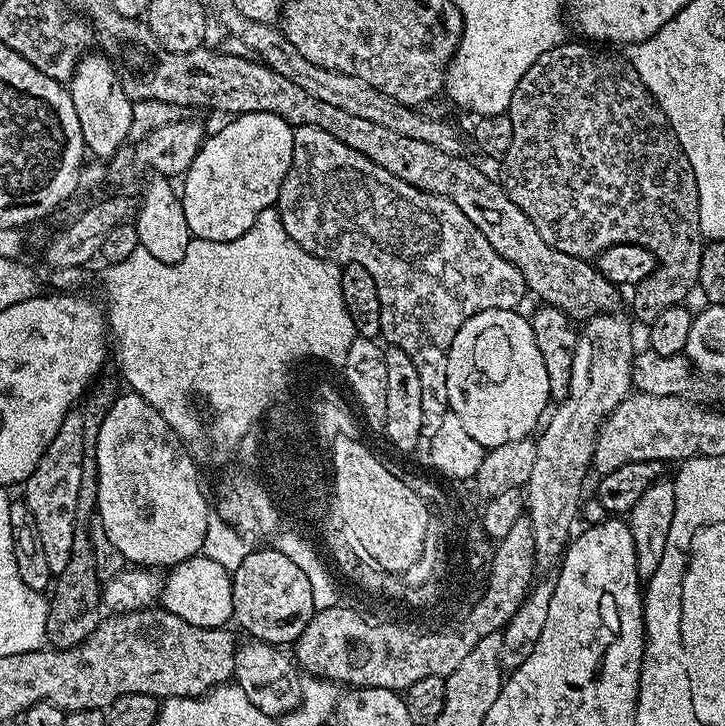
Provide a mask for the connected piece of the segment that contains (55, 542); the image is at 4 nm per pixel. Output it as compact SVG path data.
M73 410L65 415L62 426L56 429L54 442L46 446L34 474L22 485L22 501L33 514L37 522L39 541L42 542L43 553L46 554L47 565L52 574L66 570L66 562L70 562L70 546L74 546L74 526L76 525L76 507L78 506L78 486L82 486L82 438L84 437L84 417Z

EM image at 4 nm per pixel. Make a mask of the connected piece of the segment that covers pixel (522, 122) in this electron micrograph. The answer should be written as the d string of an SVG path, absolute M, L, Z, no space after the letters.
M565 42L554 46L554 50L546 50L526 74L518 82L514 94L510 98L510 106L506 115L514 126L514 142L510 142L510 150L504 156L502 167L504 167L504 177L502 183L504 192L509 198L520 207L534 222L538 234L546 238L554 250L562 250L562 254L577 256L583 260L591 261L600 255L604 249L615 244L637 244L646 249L647 252L653 252L656 256L657 266L650 274L648 282L637 284L634 292L644 300L652 300L656 296L655 283L660 280L660 284L670 291L676 292L675 299L680 302L687 301L687 296L691 294L692 288L697 287L700 278L700 263L704 253L706 243L704 235L700 233L700 219L698 218L698 186L694 182L694 170L670 126L664 111L658 106L656 99L646 90L642 78L634 70L634 66L628 63L627 59L611 56L608 52L599 52L599 47L584 44L571 44Z

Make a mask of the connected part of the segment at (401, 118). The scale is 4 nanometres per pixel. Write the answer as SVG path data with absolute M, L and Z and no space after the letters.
M228 10L224 16L224 24L231 35L242 38L242 42L246 42L249 53L255 54L268 67L282 74L282 78L290 78L294 86L302 86L302 90L314 94L314 98L319 98L322 102L330 102L330 106L338 106L338 110L347 110L350 114L354 114L354 118L366 118L378 126L386 126L386 130L394 130L394 134L406 134L406 138L418 138L418 142L430 142L430 146L438 146L438 150L454 153L461 151L460 136L446 121L435 120L432 116L422 116L421 111L399 104L394 98L390 98L390 94L382 94L374 90L374 86L362 82L362 78L354 78L350 74L342 74L326 66L314 66L310 58L302 58L302 54L294 50L294 46L285 38L279 27L254 22L235 10Z

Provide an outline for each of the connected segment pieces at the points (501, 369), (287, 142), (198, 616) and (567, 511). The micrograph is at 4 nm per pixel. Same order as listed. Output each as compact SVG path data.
M487 308L474 314L474 318L463 324L458 334L454 334L454 342L448 351L446 394L449 409L462 421L462 427L470 433L470 438L474 438L474 442L481 444L485 450L531 437L550 408L550 378L546 378L542 350L538 350L538 342L534 342L531 319L520 314L511 308Z
M251 112L229 120L232 121L222 125L213 136L211 133L205 139L194 162L190 162L182 177L184 190L182 188L180 200L185 210L186 223L197 240L230 242L234 238L242 238L242 234L246 234L246 230L254 226L258 214L275 205L294 158L293 125L278 118L278 114Z
M203 554L192 556L167 569L162 580L159 603L170 614L178 614L182 622L190 622L190 626L223 628L229 623L227 620L233 619L232 573Z
M601 314L583 321L576 338L576 345L572 351L568 396L555 405L556 413L554 413L554 408L543 425L543 428L545 427L544 433L542 433L542 428L539 436L535 439L534 470L530 470L530 478L526 485L526 519L532 523L534 554L536 555L536 563L541 569L548 568L551 564L553 566L559 565L565 548L573 539L572 523L577 523L578 517L581 515L582 497L585 495L584 479L587 478L588 472L590 473L592 468L596 436L599 434L606 417L633 391L632 357L634 347L632 348L632 328L628 325L626 317L616 315Z

